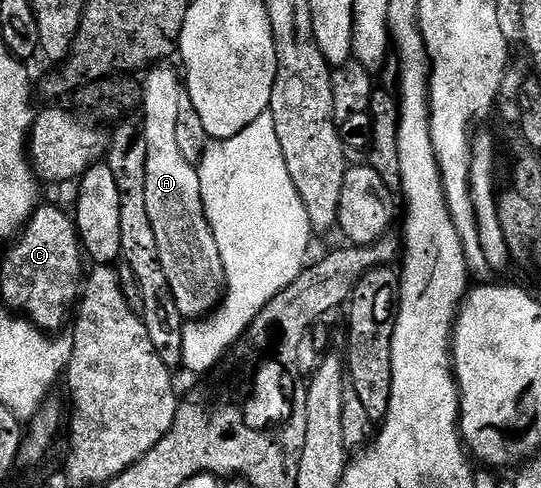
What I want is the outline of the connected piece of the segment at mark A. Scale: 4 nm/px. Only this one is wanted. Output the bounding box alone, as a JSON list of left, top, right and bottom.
[140,64,226,320]

